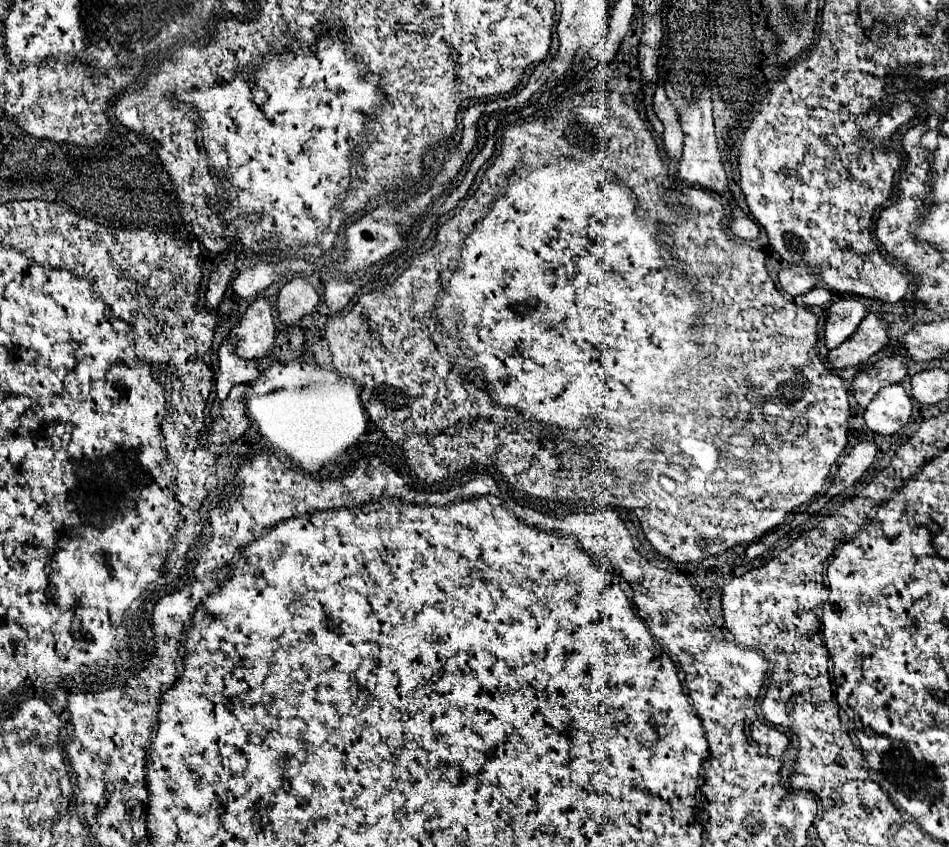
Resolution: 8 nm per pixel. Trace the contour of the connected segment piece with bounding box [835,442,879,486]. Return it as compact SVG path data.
M859 442L855 448L851 448L851 452L847 456L843 456L839 460L835 482L841 482L843 486L849 486L855 480L859 480L867 472L867 468L871 466L871 462L875 460L877 452L879 450L873 442Z

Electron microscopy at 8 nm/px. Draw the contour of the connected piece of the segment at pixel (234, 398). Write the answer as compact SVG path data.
M245 384L235 386L229 392L227 400L219 402L221 420L213 420L213 428L209 430L207 438L211 444L223 444L223 438L225 442L237 440L249 428L249 420L245 414L245 392L247 392Z

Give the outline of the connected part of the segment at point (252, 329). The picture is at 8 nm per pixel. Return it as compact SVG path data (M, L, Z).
M261 296L245 312L243 320L231 330L237 340L237 352L247 360L261 360L271 351L275 340L273 306L271 300Z

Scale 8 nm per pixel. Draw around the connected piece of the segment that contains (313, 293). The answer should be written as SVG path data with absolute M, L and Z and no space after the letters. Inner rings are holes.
M293 278L277 296L277 312L285 324L297 322L301 316L311 314L319 304L319 294L305 278Z

